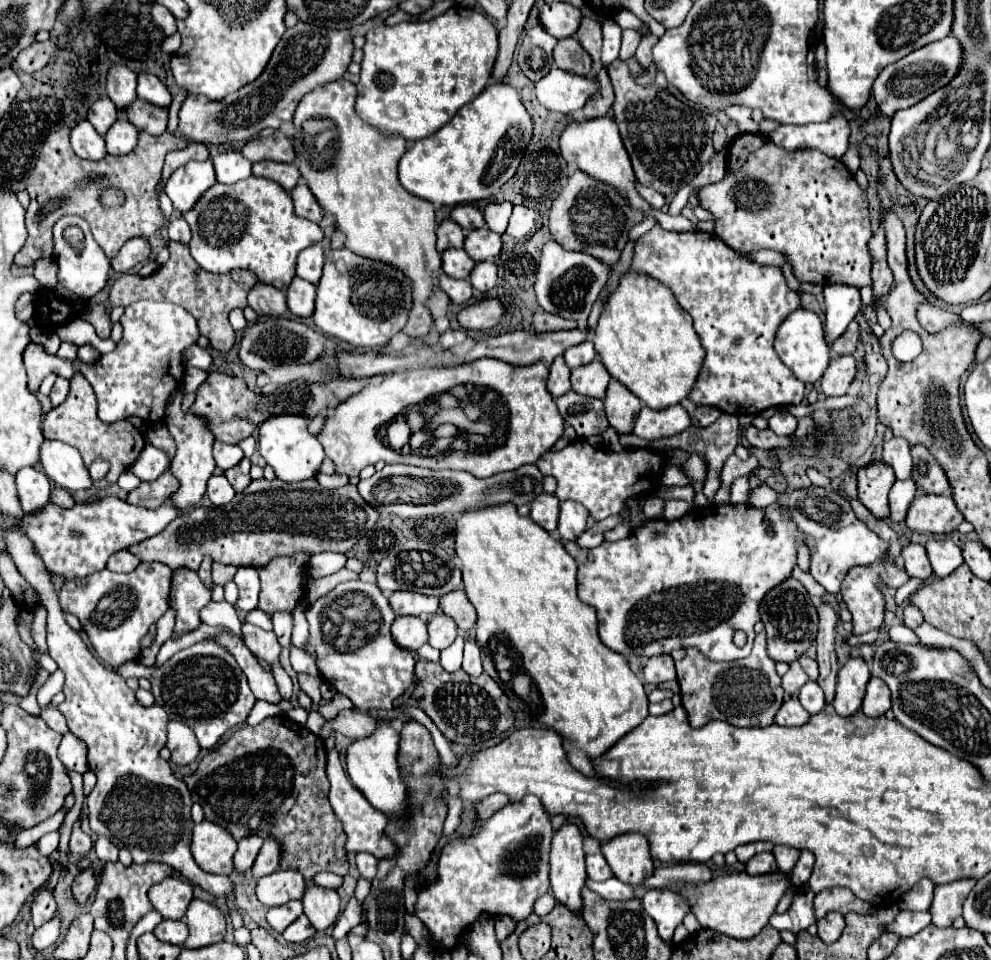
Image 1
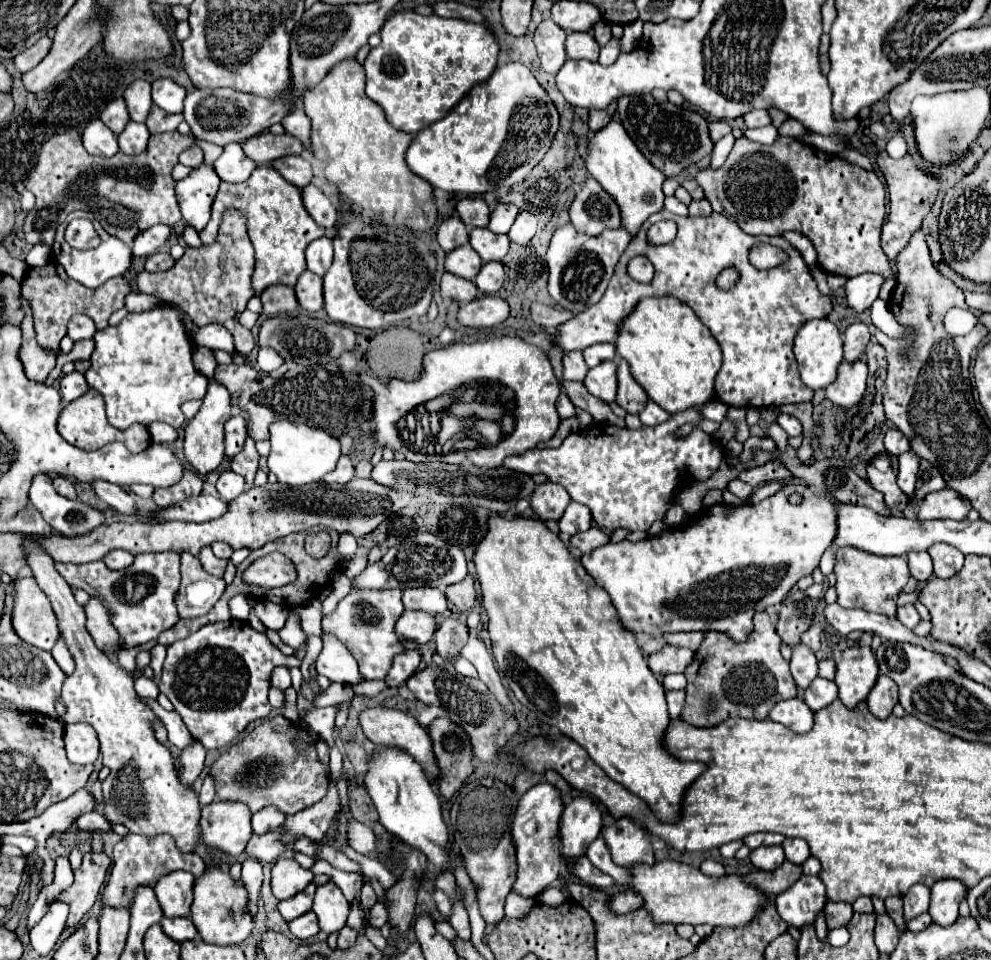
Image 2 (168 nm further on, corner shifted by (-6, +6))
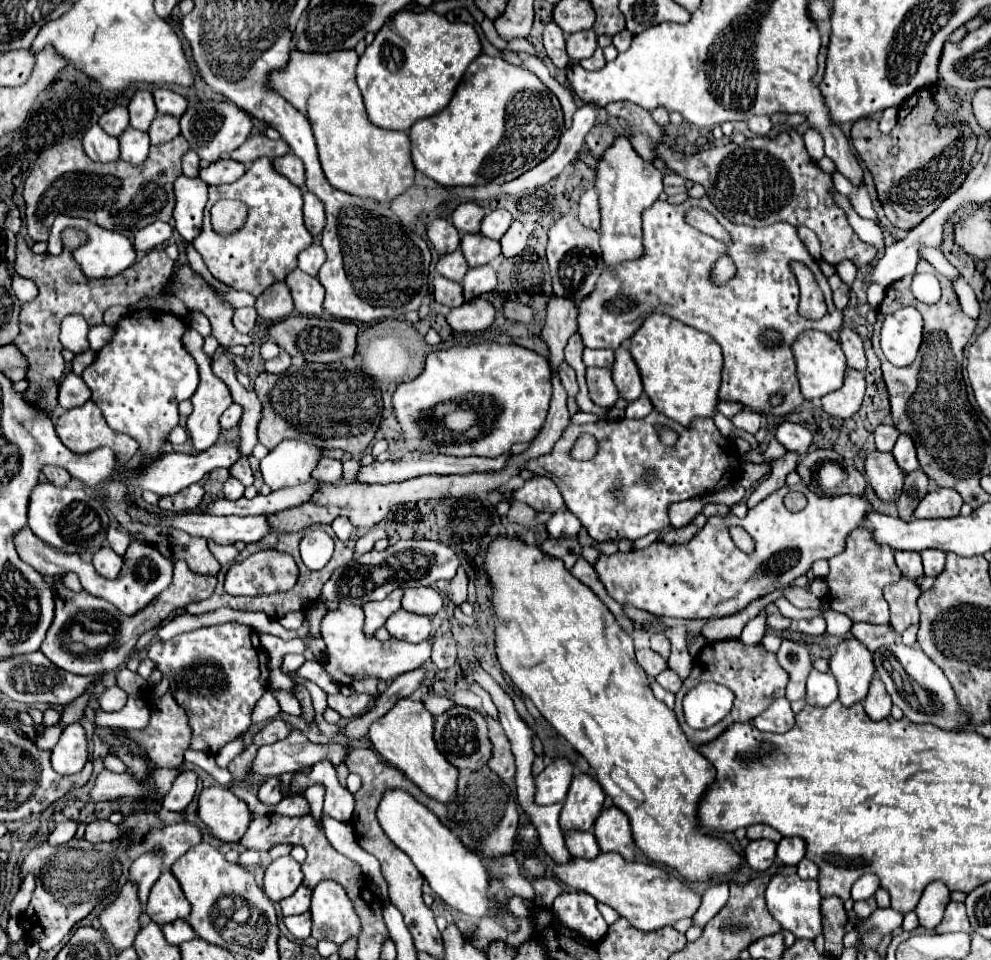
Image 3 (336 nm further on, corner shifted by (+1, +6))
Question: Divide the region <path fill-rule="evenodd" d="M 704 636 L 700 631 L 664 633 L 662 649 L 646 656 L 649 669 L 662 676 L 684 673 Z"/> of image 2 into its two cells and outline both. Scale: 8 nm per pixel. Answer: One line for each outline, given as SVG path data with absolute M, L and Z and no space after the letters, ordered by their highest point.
M700 631L664 633L660 641L663 641L665 644L687 648L690 649L690 651L695 652L698 650L698 646L700 646L704 636L705 634Z
M664 643L662 649L646 656L646 660L653 674L665 676L684 673L693 656L690 649Z

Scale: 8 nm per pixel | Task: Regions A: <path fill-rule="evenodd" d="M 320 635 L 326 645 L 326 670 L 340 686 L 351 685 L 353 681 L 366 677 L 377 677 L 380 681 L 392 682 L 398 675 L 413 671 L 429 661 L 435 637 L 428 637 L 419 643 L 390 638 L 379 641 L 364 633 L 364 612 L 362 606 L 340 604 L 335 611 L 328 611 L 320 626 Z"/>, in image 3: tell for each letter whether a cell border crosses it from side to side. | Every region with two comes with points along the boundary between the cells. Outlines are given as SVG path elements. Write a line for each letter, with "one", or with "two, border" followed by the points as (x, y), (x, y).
A: one

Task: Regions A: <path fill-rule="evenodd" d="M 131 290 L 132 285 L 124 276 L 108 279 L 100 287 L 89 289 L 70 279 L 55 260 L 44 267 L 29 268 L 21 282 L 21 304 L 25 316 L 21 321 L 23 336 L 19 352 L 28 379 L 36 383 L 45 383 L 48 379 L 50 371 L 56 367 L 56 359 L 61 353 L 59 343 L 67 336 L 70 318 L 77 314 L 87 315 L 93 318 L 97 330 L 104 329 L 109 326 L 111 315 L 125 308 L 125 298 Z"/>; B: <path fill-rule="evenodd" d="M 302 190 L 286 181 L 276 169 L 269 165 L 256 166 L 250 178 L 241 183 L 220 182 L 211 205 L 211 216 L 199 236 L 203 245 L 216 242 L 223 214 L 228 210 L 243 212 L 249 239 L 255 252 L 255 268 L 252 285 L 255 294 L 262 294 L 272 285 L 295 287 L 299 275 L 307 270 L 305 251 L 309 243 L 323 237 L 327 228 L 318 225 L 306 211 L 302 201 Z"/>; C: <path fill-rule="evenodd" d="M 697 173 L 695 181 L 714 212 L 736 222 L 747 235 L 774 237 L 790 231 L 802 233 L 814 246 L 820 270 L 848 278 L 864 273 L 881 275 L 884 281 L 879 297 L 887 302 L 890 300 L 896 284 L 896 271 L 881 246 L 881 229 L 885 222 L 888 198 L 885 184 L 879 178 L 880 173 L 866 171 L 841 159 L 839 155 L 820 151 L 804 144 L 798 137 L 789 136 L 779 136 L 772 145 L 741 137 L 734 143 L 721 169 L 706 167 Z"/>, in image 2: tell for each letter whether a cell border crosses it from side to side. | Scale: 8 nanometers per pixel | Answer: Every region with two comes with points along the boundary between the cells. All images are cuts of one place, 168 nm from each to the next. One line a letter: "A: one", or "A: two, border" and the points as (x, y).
A: two, border (21, 298), (28, 303), (35, 339), (44, 347), (58, 350)
B: one
C: one

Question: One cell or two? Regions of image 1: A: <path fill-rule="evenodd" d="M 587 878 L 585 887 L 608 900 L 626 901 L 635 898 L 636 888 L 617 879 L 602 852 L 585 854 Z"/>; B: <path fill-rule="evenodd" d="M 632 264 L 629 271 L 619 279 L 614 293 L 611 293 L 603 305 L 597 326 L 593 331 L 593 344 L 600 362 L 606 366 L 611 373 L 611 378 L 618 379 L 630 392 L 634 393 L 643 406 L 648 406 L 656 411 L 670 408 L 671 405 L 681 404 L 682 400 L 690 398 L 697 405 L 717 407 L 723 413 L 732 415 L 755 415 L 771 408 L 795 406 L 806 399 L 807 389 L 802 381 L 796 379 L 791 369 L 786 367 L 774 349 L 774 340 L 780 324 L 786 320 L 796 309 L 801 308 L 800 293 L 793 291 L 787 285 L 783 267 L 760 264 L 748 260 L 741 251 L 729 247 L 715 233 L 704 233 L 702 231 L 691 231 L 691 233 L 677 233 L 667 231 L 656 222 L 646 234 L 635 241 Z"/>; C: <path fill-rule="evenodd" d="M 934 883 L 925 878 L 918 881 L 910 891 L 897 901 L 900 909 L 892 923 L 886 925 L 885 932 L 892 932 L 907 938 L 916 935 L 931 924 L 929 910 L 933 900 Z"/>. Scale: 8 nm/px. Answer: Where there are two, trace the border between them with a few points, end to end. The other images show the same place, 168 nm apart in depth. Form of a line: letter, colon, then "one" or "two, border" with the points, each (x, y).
A: two, border (614, 876), (602, 881), (594, 881), (591, 878), (587, 878)
B: two, border (628, 271), (647, 275), (663, 284), (691, 317), (705, 357), (688, 394), (689, 397)
C: two, border (900, 910), (914, 911), (928, 912)

